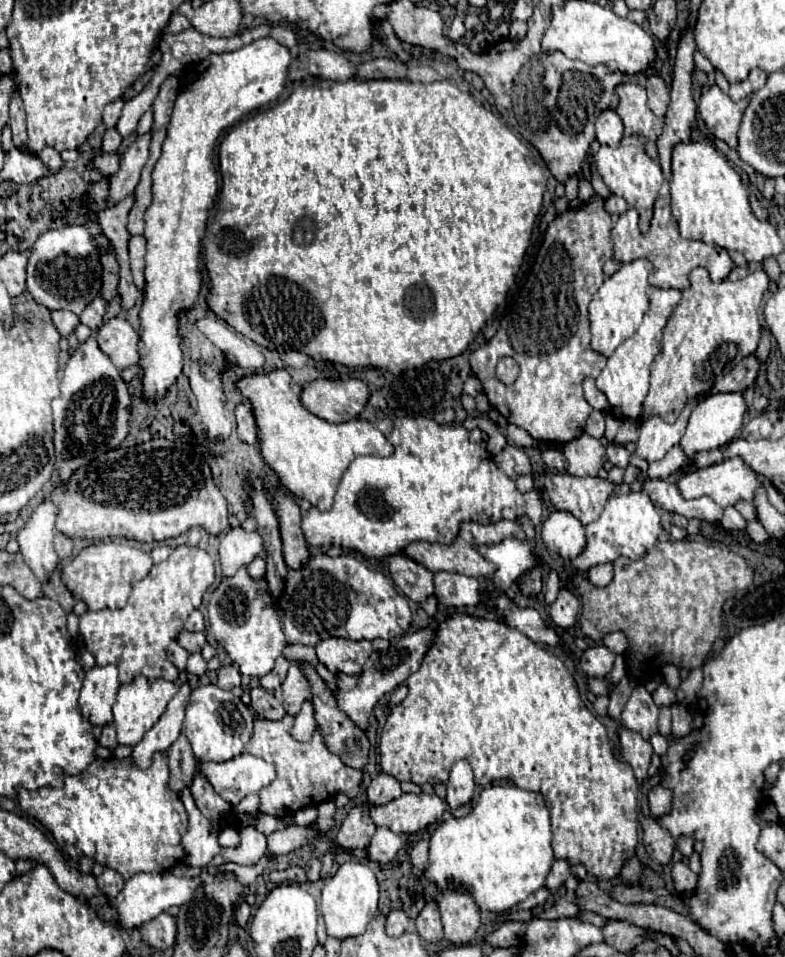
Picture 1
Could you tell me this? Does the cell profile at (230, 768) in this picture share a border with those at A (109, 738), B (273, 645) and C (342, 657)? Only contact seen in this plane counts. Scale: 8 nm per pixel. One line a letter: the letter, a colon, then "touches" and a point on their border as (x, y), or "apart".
A: apart
B: apart
C: apart

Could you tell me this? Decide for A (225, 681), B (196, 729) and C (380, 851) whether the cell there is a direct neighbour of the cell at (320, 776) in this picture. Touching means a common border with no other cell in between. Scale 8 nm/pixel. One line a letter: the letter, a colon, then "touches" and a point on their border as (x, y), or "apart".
A: apart
B: touches (248, 740)
C: apart

